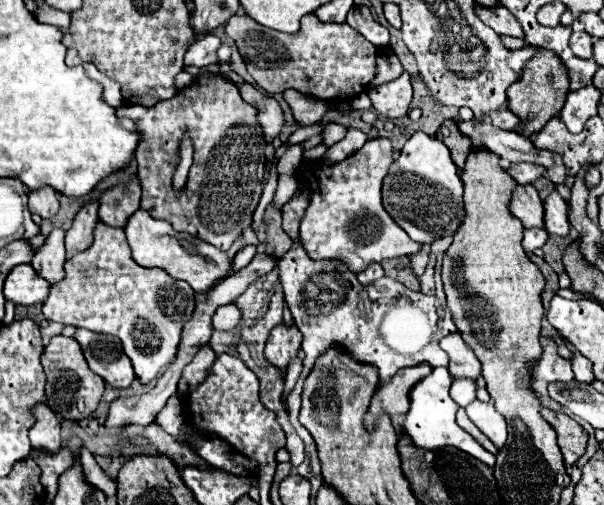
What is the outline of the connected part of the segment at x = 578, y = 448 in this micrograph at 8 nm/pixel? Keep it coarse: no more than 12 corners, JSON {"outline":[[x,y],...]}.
{"outline":[[542,408],[566,466],[586,450],[588,432],[564,412]]}

